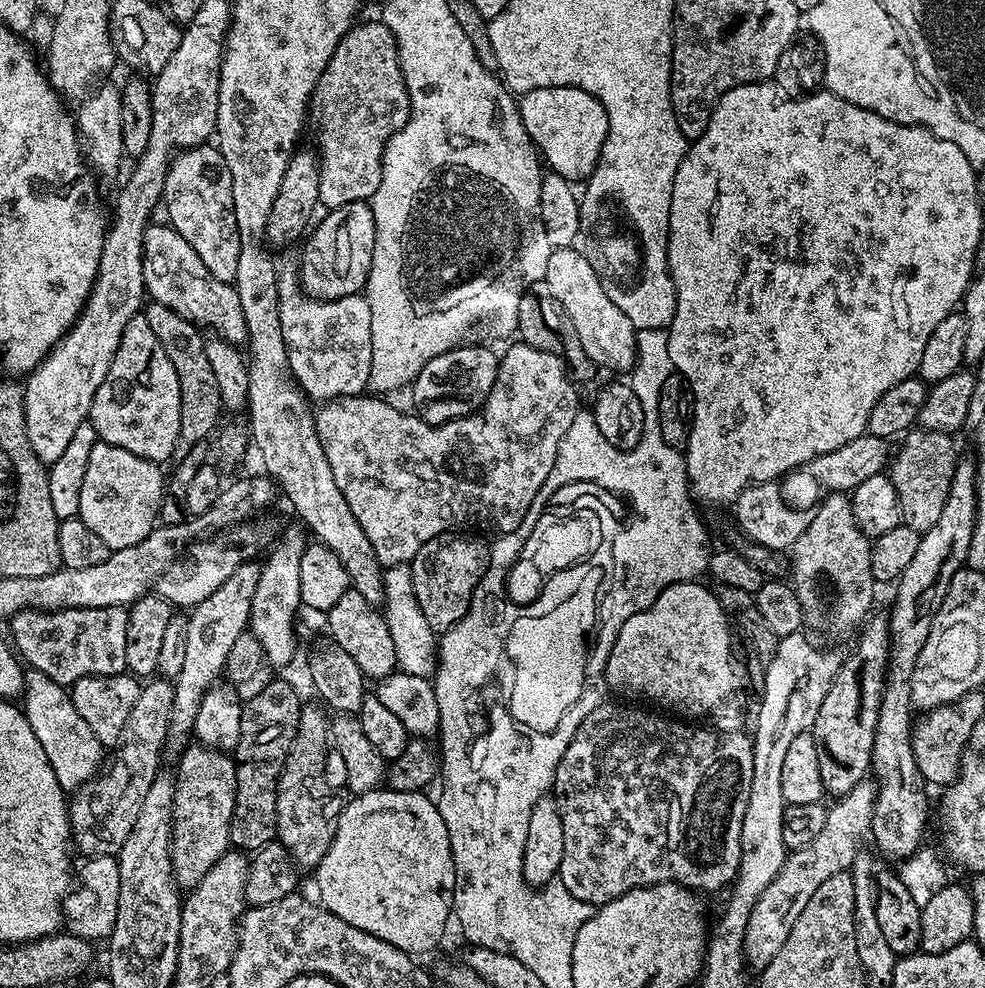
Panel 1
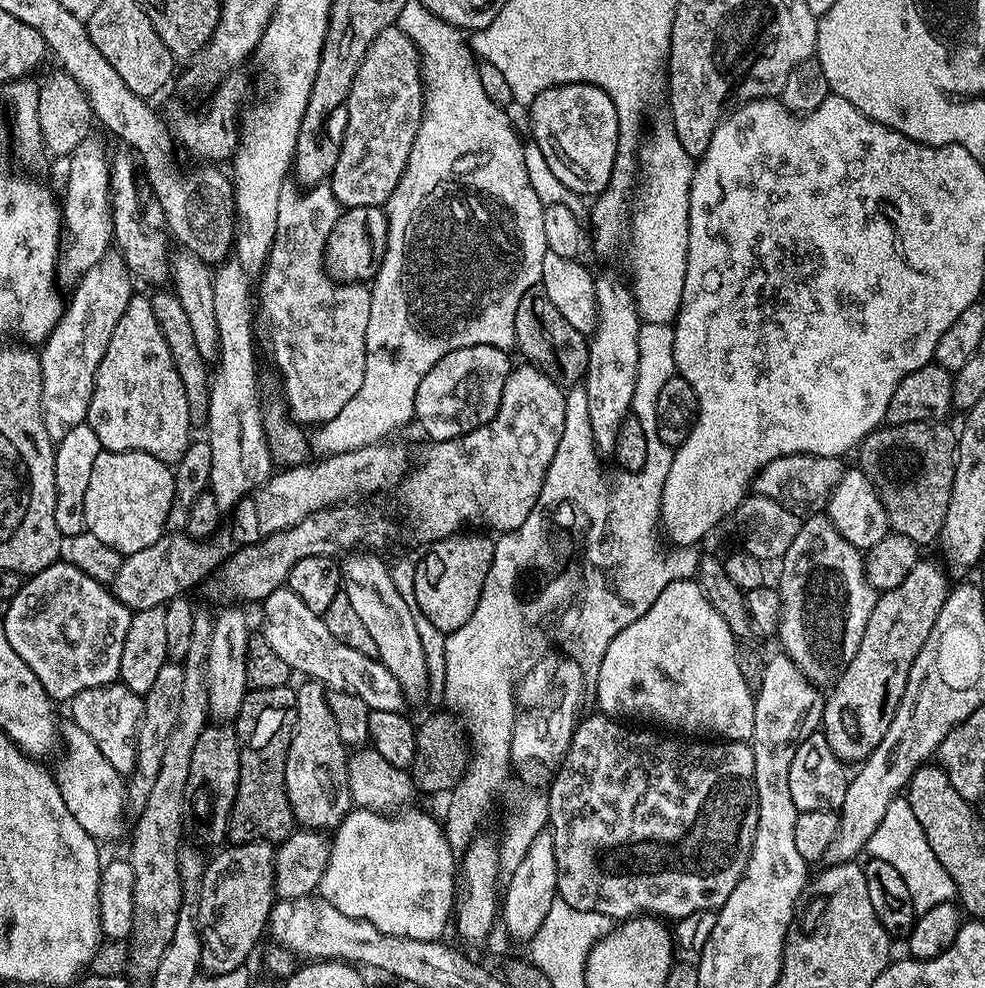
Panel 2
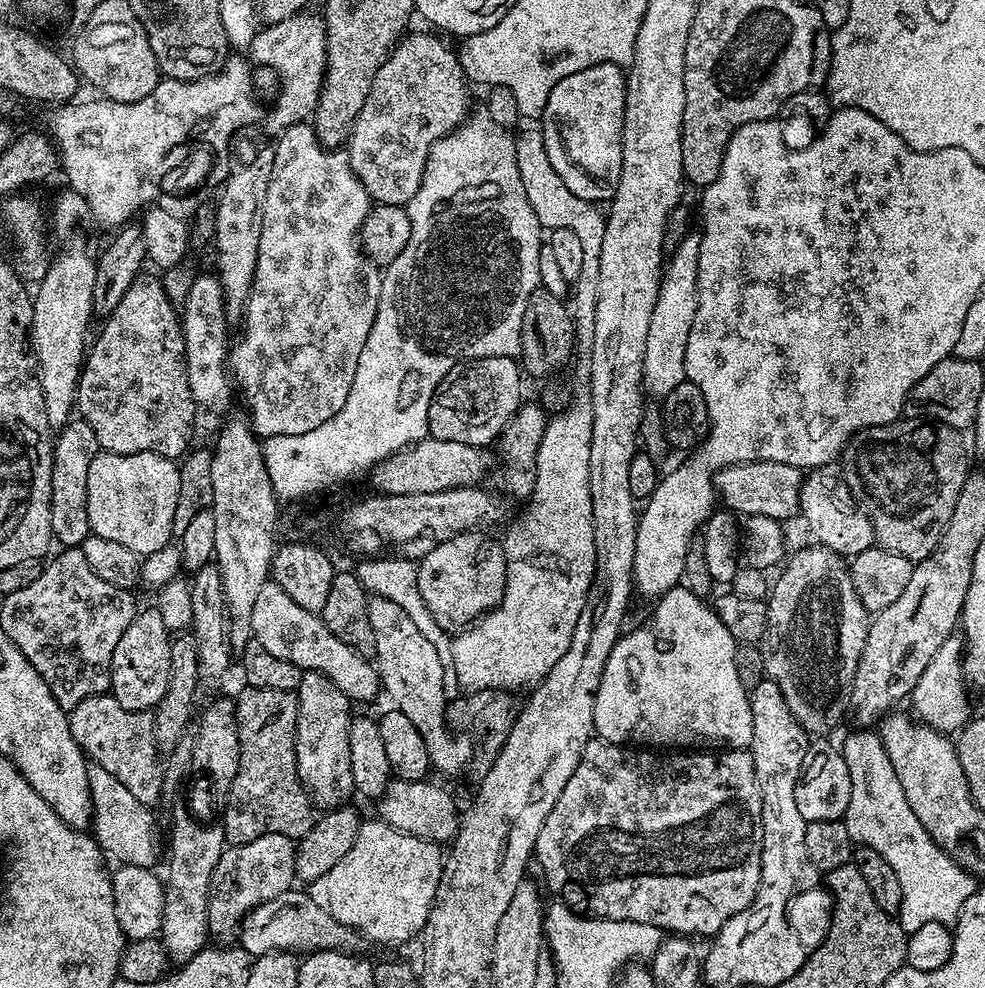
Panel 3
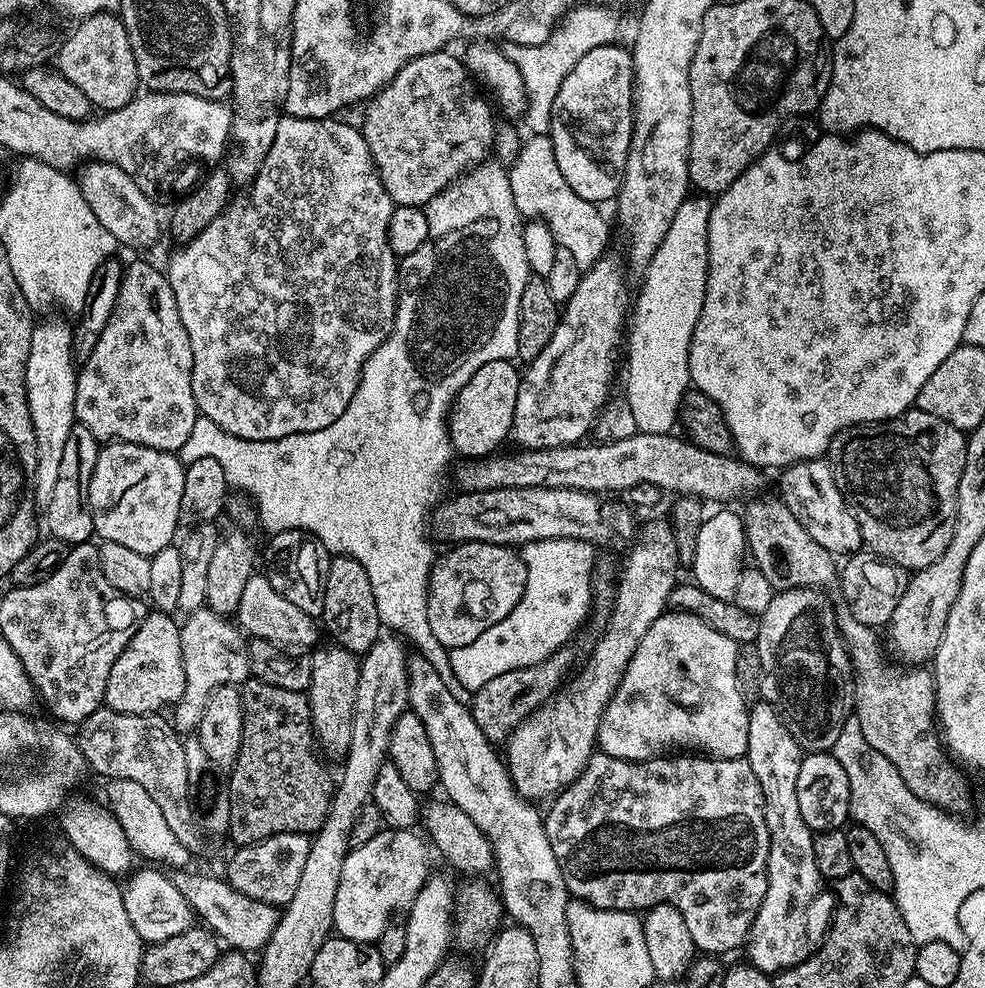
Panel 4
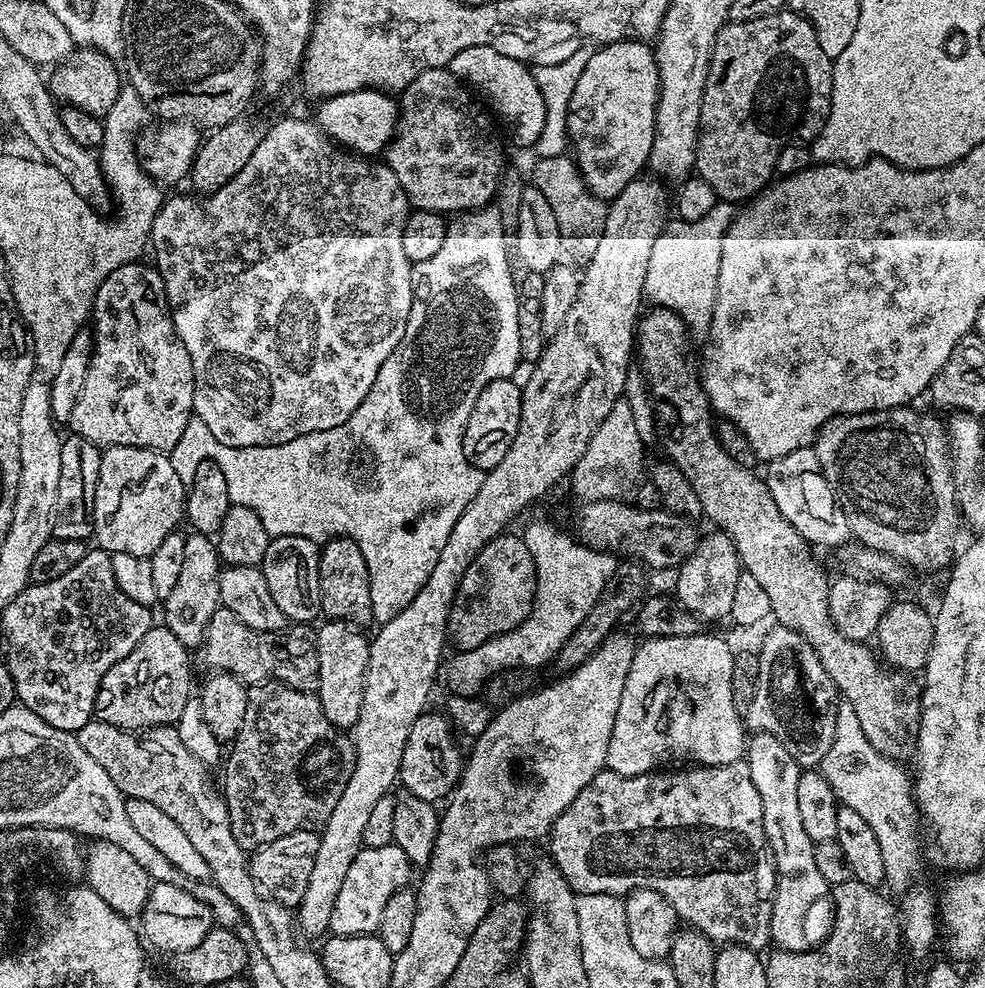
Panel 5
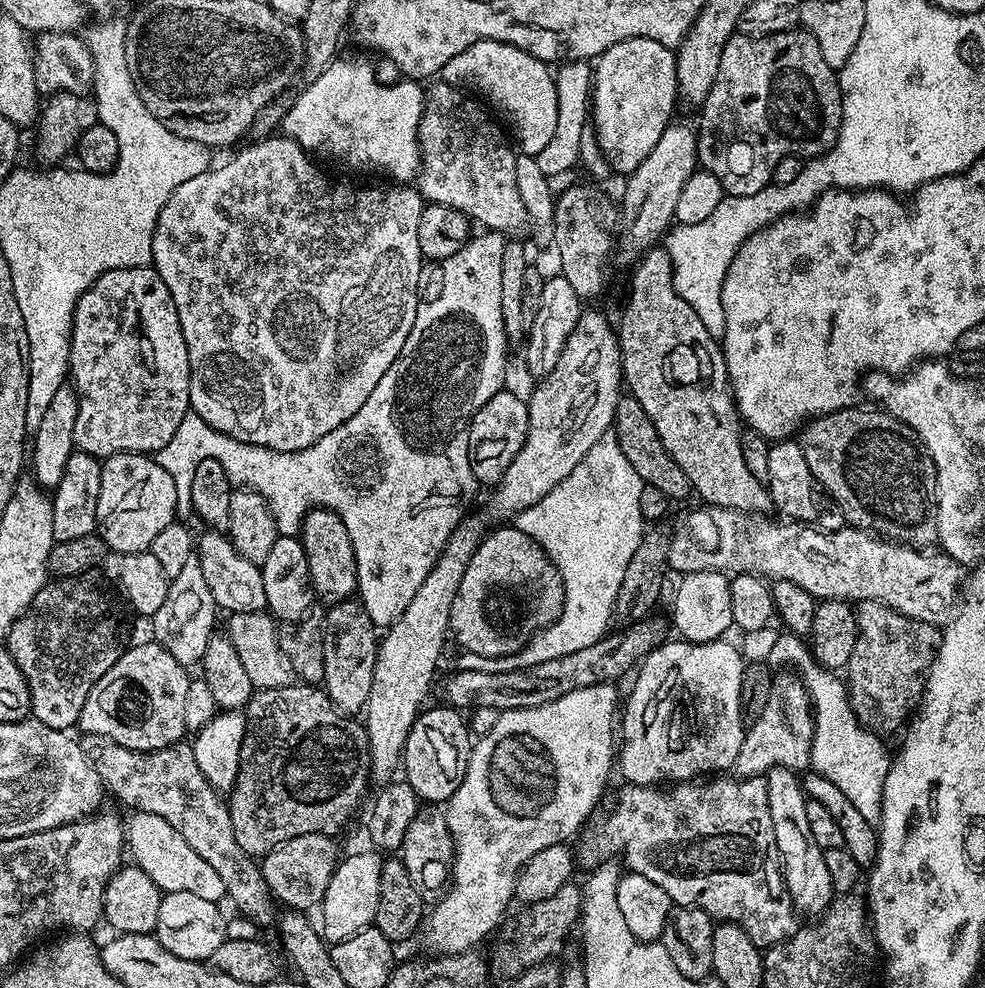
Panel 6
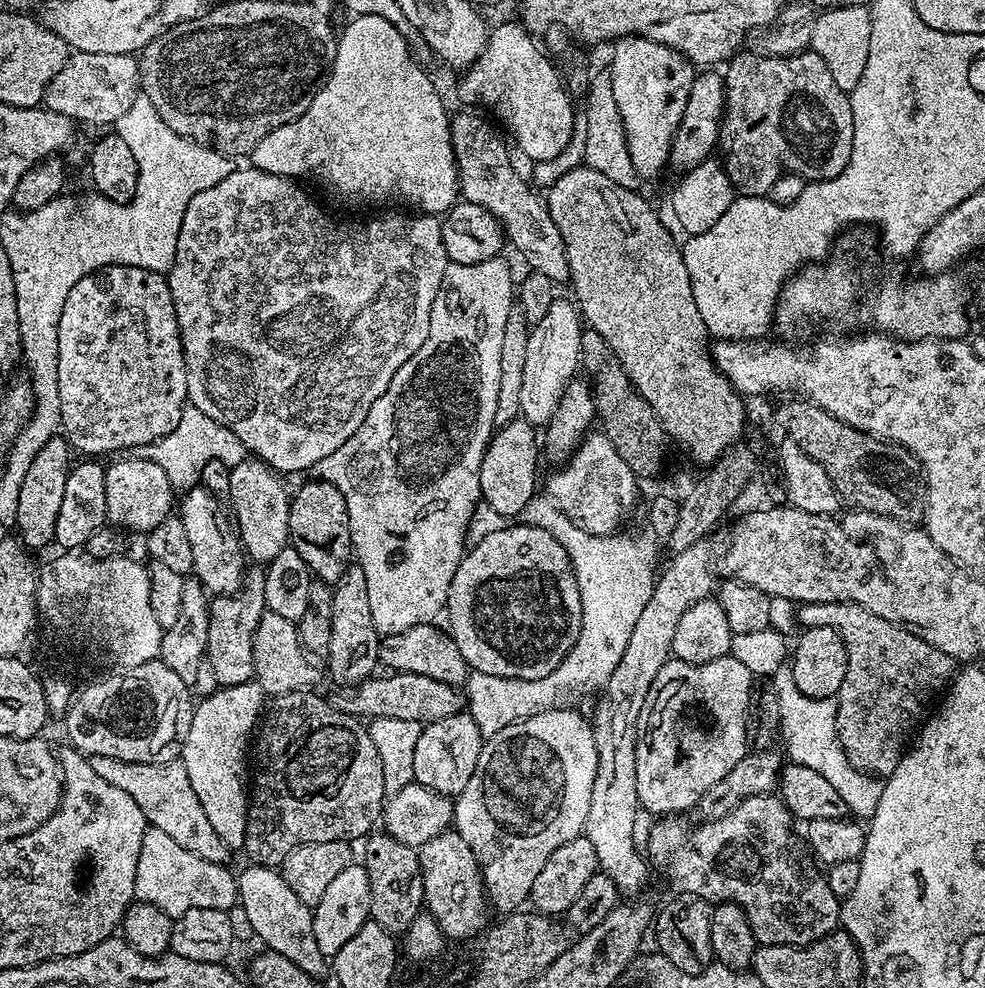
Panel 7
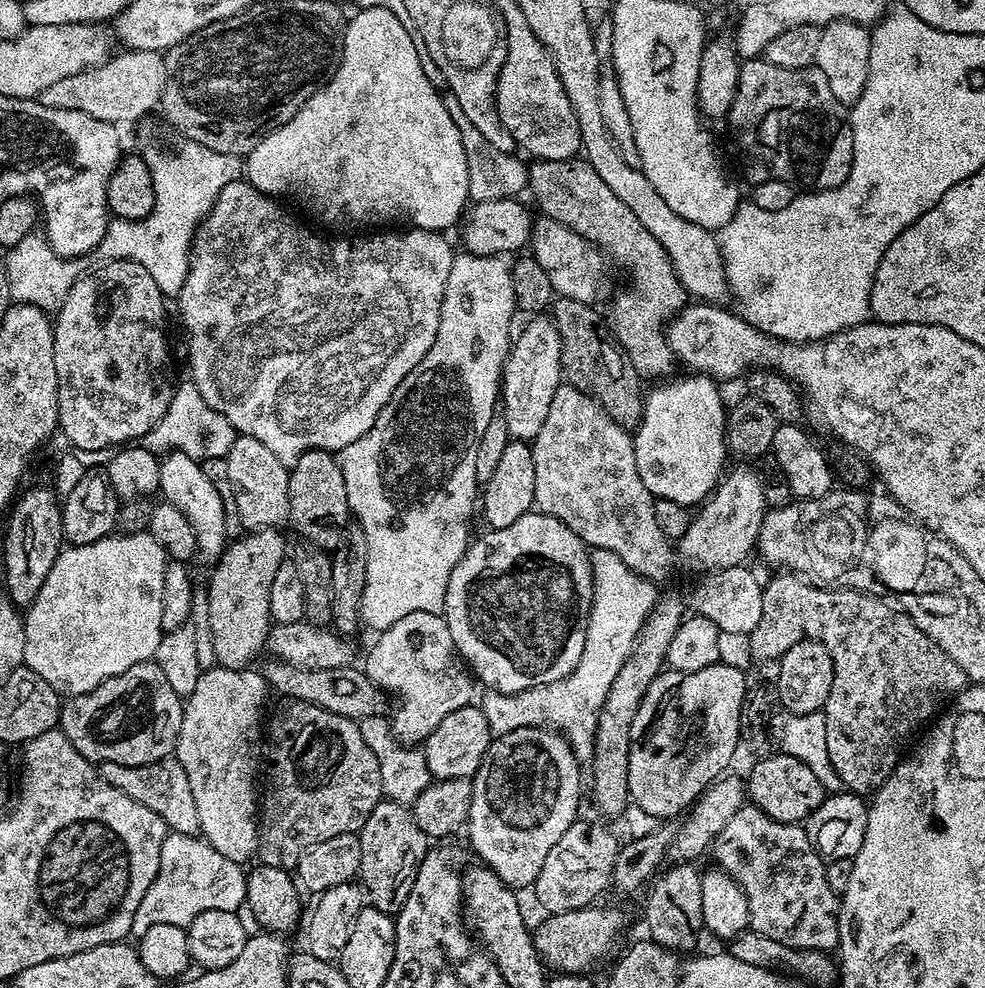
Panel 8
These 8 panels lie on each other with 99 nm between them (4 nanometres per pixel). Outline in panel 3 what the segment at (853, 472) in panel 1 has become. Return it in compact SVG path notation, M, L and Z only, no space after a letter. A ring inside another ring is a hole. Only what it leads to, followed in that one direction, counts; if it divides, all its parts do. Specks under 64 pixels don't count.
M751 460L745 464L731 464L720 469L714 477L714 488L723 507L741 517L765 516L788 522L800 511L800 488L804 485L805 473L786 462Z

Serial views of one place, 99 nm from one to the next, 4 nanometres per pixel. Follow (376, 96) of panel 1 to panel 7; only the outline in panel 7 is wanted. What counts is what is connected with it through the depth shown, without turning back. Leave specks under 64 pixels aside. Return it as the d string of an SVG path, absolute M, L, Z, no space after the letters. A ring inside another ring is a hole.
M476 110L468 111L472 112L460 112L457 116L455 113L450 120L459 195L494 214L507 243L512 243L524 255L531 271L546 274L546 278L553 282L567 281L568 259L562 234L558 234L558 226L554 226L554 218L550 218L547 203L542 199L541 193L510 166L509 145L503 135L500 137L492 129L493 121L483 120Z

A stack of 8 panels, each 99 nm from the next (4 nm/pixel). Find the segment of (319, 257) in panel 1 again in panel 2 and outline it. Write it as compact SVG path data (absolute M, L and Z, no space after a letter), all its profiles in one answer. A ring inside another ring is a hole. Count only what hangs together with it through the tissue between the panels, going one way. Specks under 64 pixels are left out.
M358 206L341 211L324 251L324 271L337 282L355 284L375 277L388 245L388 213L383 207Z

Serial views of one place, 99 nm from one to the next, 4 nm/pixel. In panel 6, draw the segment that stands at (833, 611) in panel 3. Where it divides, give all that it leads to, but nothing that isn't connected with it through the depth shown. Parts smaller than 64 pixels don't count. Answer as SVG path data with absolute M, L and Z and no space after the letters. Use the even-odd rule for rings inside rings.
M773 675L770 702L766 702L766 710L758 714L758 722L754 722L744 733L742 750L738 750L738 758L734 765L737 777L764 776L770 768L807 769L812 763L812 700L803 683L796 682L792 688L792 680L788 676Z

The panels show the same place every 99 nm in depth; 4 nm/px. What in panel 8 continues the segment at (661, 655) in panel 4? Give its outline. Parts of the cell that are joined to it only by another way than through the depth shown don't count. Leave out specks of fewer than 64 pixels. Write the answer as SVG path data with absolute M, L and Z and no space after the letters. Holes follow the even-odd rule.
M722 663L711 664L706 666L706 670L693 672L664 670L659 676L655 676L630 726L628 795L633 805L637 804L648 816L676 818L687 813L698 797L715 780L725 775L724 767L731 762L736 747L739 749L742 744L740 715L744 693L750 687L749 681L744 681L744 676L745 673L741 669Z

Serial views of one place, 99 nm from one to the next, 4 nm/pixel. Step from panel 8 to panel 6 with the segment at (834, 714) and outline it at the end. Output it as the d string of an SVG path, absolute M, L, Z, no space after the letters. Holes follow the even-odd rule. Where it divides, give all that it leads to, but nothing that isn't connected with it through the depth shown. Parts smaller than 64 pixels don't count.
M873 600L859 601L855 605L855 610L858 634L854 642L854 654L850 654L846 665L848 698L852 702L854 714L865 728L877 734L892 732L900 727L903 729L906 721L920 706L920 699L942 639L941 629L935 624L911 620L909 616L903 616L898 610L887 608L885 604Z

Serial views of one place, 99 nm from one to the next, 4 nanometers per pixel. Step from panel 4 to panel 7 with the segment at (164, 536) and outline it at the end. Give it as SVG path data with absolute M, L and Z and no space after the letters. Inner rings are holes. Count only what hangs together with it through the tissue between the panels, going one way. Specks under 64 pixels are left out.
M120 460L106 468L106 512L107 523L115 525L125 533L147 534L158 522L174 512L174 489L166 478L162 466L152 460Z

